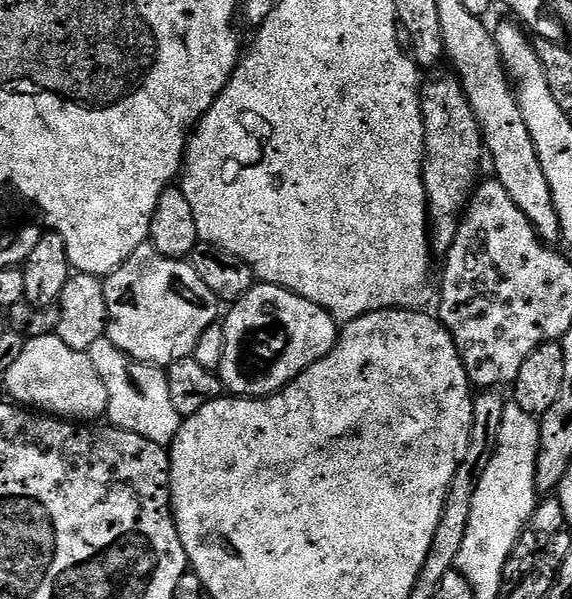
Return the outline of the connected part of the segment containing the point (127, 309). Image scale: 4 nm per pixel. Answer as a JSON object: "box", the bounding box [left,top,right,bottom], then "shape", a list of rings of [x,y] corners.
{"box":[104,244,220,368],"shape":[[[153,244],[136,248],[136,252],[132,252],[124,264],[120,264],[120,268],[105,275],[104,285],[106,307],[110,312],[105,337],[131,360],[146,366],[169,368],[176,364],[176,360],[191,357],[204,332],[208,332],[208,328],[219,321],[220,299],[214,295],[212,288],[208,288],[208,284],[204,284],[204,280],[200,280],[194,265],[181,258],[164,256]]]}

